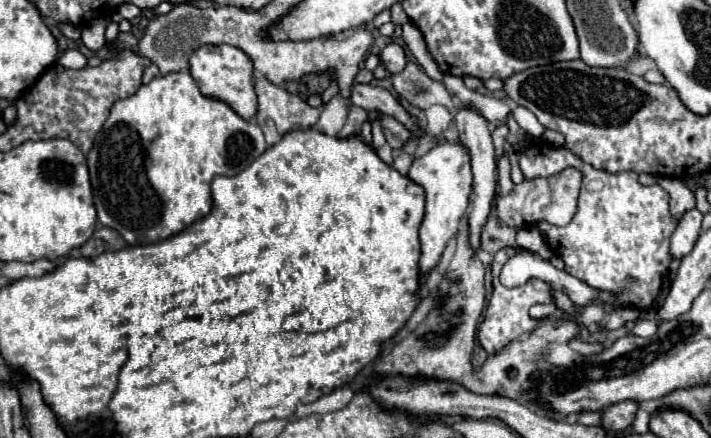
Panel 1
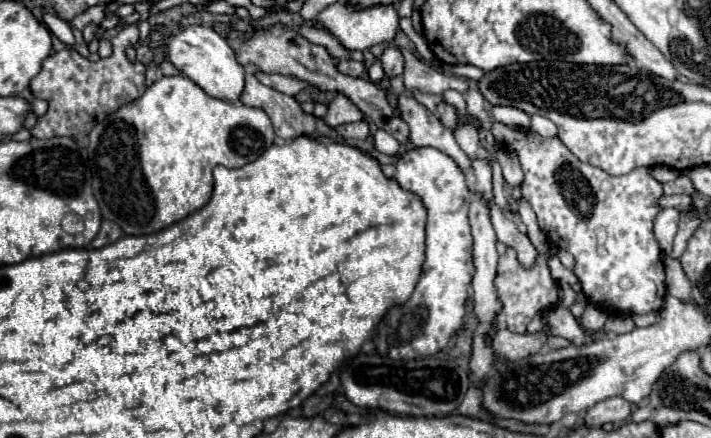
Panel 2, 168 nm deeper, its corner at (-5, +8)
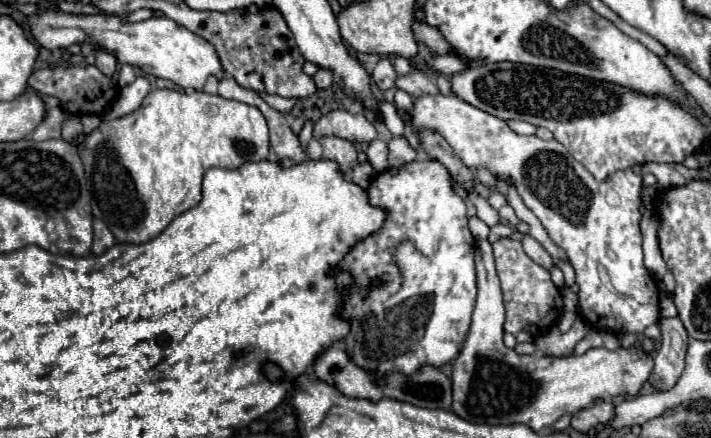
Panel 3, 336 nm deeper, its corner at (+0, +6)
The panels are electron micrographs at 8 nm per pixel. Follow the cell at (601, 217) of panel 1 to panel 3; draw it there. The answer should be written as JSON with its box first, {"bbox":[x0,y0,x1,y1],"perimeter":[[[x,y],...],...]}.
{"bbox":[413,96,659,332],"perimeter":[[[419,96],[413,106],[413,128],[437,130],[455,154],[469,168],[489,168],[499,180],[511,180],[523,198],[525,206],[541,220],[551,240],[567,252],[569,262],[575,268],[575,282],[579,284],[579,312],[587,318],[593,328],[613,332],[643,332],[645,326],[657,324],[659,320],[659,290],[651,272],[643,264],[641,250],[641,190],[643,180],[631,168],[613,174],[607,182],[597,182],[559,142],[541,140],[537,136],[515,134],[501,118],[495,118],[457,96]]]}

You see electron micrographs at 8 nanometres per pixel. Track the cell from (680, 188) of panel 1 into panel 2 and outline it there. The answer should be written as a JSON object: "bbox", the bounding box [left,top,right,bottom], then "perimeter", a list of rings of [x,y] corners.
{"bbox":[654,208,680,256],"perimeter":[[[662,208],[654,218],[654,238],[658,240],[664,256],[670,256],[672,242],[678,232],[680,212],[676,208]]]}

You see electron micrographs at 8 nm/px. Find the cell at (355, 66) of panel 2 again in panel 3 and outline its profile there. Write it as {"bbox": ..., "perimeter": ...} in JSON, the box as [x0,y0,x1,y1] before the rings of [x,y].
{"bbox":[313,68,335,88],"perimeter":[[[319,68],[317,74],[313,76],[317,88],[329,88],[333,82],[335,82],[335,72],[333,70],[325,70],[325,68]]]}

